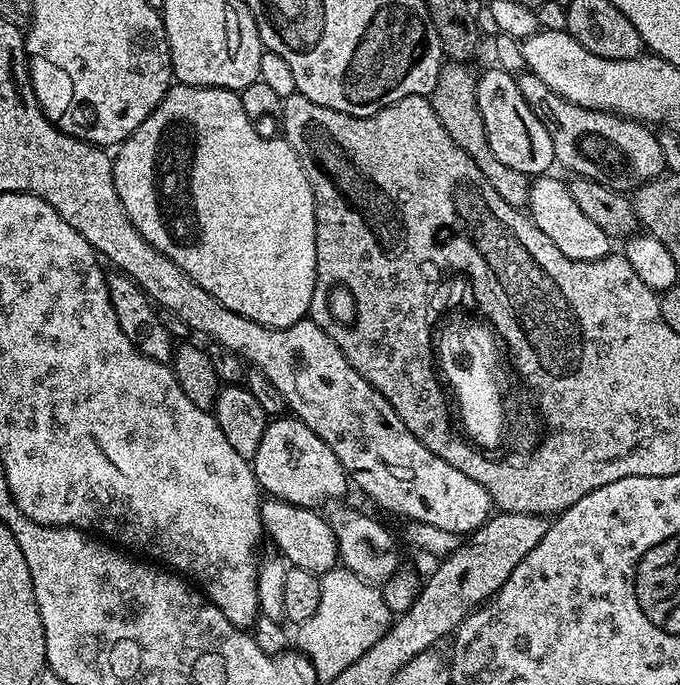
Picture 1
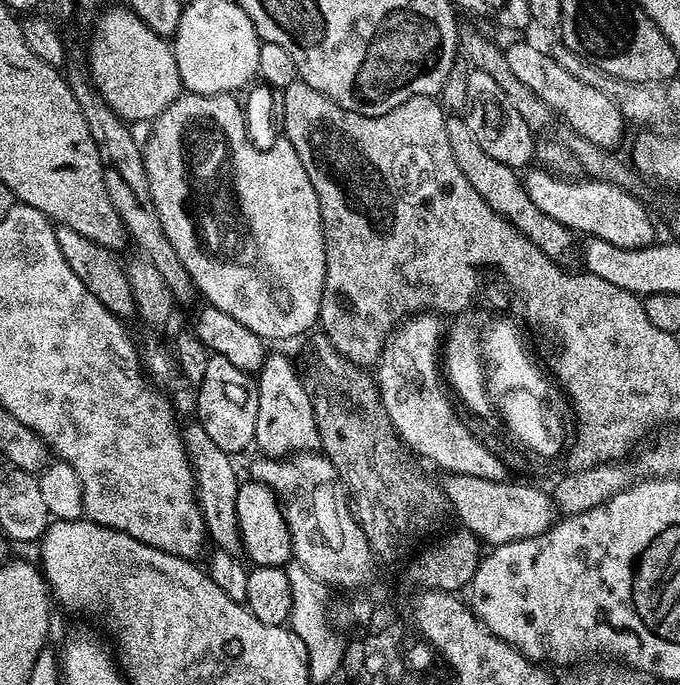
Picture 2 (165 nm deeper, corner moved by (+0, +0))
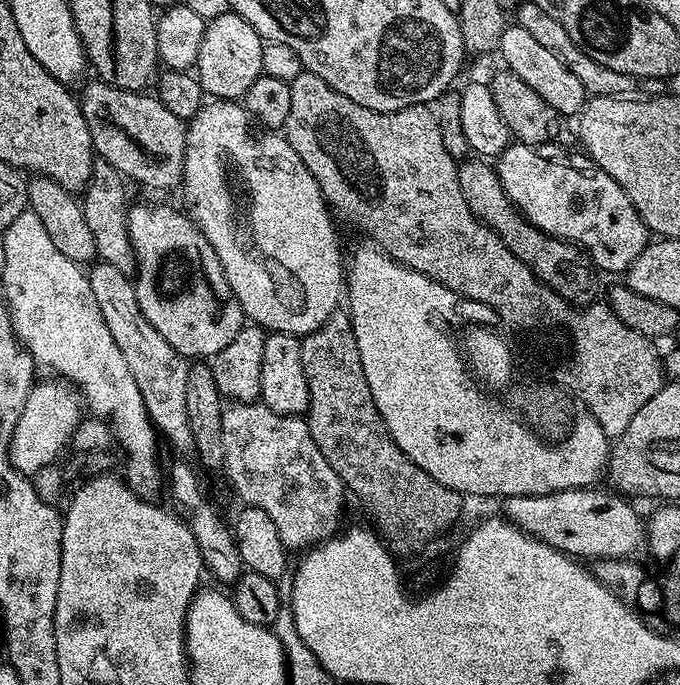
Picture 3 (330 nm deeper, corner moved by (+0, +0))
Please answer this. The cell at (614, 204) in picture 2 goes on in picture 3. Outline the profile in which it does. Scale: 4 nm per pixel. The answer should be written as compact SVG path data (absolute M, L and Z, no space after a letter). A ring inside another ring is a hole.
M512 142L495 161L496 173L510 202L538 230L557 236L560 240L567 240L569 244L583 250L599 271L601 268L604 272L627 273L628 267L635 262L638 254L642 254L642 250L648 247L650 233L638 210L634 210L630 198L626 198L622 186L618 186L618 182L614 182L610 174L593 164L587 155L579 154L573 160L551 160L540 152L543 151L537 150L531 144Z

